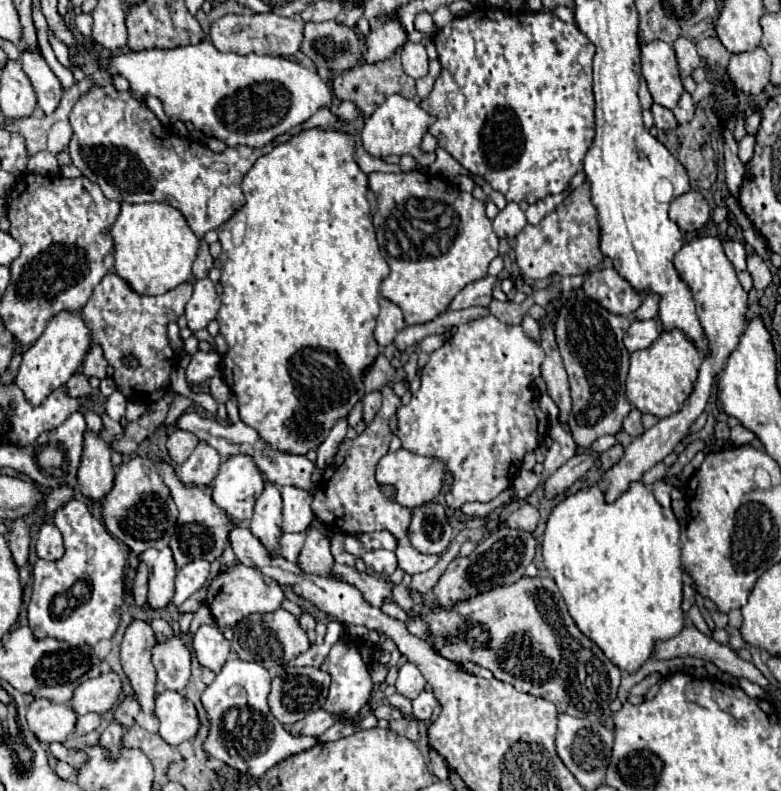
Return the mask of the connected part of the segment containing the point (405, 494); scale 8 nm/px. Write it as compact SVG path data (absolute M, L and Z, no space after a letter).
M397 450L397 452L389 452L387 456L383 456L377 464L377 472L375 478L381 486L393 486L395 488L395 502L399 502L401 506L413 510L415 506L423 506L427 502L431 502L441 488L441 480L445 476L443 464L437 458L425 458L425 456L417 456L413 452L407 450Z

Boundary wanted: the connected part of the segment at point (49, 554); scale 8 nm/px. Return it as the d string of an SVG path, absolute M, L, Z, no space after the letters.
M45 522L37 536L37 556L43 560L59 560L63 556L63 540L61 532L53 522Z

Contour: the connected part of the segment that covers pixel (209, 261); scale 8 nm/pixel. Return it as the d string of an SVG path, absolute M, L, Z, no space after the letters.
M201 240L197 260L193 262L193 274L195 274L195 278L207 278L211 268L213 268L213 258L209 254L209 244L205 240Z

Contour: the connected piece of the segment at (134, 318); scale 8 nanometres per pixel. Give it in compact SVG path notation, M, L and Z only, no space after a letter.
M109 272L101 284L93 290L93 296L87 300L87 304L81 310L81 318L91 330L91 340L105 348L105 358L109 366L113 366L115 374L113 380L117 384L117 390L131 402L157 402L163 398L163 394L169 390L169 374L175 366L175 352L169 346L167 340L167 324L171 320L177 320L183 314L185 304L189 302L193 294L193 286L189 282L173 288L171 292L165 292L161 296L141 296L131 292L131 289L117 274Z

